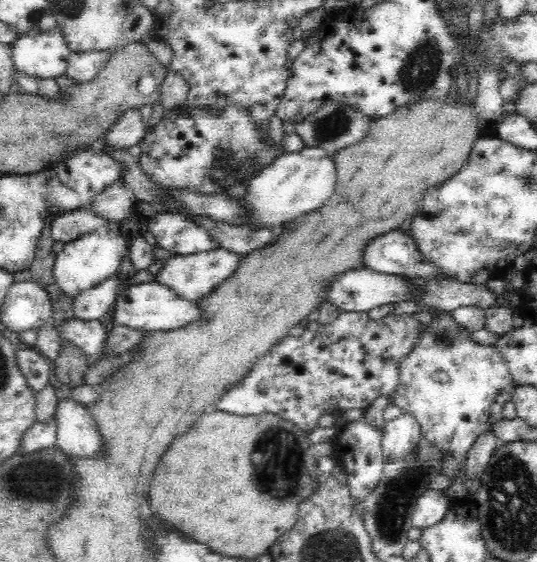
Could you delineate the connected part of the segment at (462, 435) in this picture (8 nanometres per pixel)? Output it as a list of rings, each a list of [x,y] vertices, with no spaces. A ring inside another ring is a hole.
[[[440,313],[438,321],[425,325],[419,345],[405,359],[401,359],[399,385],[388,397],[391,404],[417,418],[422,436],[443,448],[445,463],[441,474],[451,478],[459,473],[461,465],[465,463],[466,453],[473,447],[477,437],[481,434],[490,437],[490,425],[503,418],[501,409],[505,403],[512,401],[512,393],[517,386],[496,346],[479,344],[470,335],[471,332],[451,318],[451,313]]]

